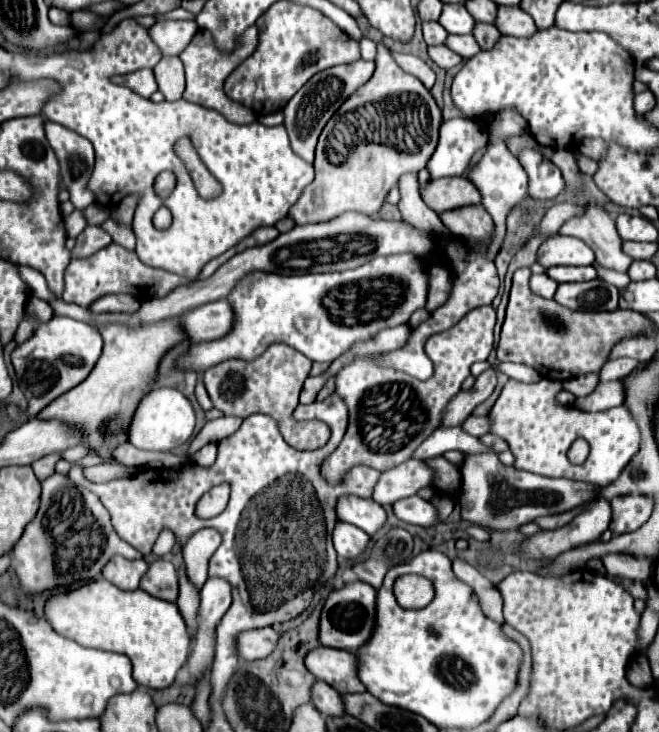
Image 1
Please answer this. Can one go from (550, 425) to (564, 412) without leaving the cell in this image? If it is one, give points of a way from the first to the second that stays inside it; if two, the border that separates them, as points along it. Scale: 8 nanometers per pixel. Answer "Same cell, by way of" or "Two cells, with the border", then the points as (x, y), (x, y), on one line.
Same cell, by way of (556, 418)

